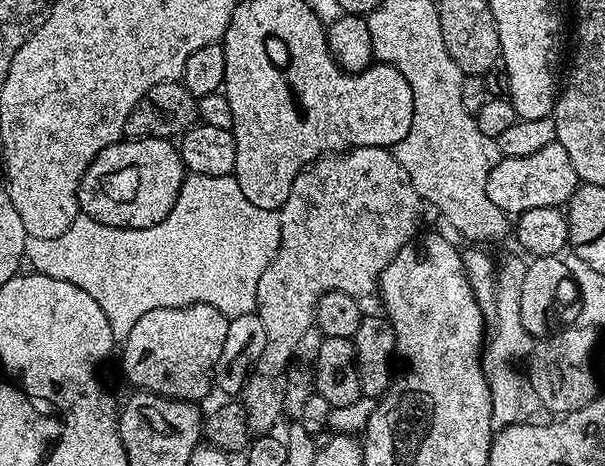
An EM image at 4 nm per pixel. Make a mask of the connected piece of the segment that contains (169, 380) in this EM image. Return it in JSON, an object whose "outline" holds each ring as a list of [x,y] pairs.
{"outline":[[[191,303],[189,307],[174,309],[150,309],[150,313],[138,317],[134,329],[130,329],[123,339],[120,367],[133,383],[133,388],[152,391],[167,399],[201,401],[207,397],[208,390],[213,390],[228,320],[229,316],[205,303]]]}

